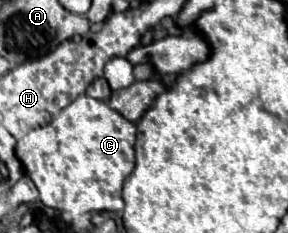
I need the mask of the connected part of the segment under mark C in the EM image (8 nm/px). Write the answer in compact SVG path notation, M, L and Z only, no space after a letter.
M82 94L76 100L72 100L66 108L62 108L50 124L40 126L22 140L18 140L16 154L22 160L26 174L38 188L44 206L62 210L66 204L72 204L74 210L84 214L106 210L106 206L102 204L104 198L112 198L120 192L126 176L130 176L130 172L134 170L134 142L136 142L136 126L132 122L116 114L106 102Z

